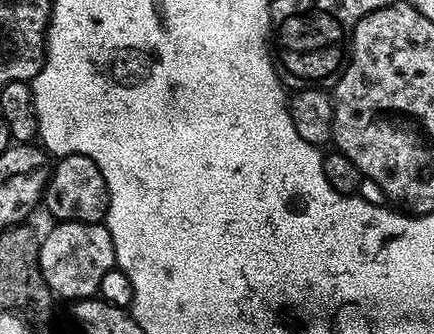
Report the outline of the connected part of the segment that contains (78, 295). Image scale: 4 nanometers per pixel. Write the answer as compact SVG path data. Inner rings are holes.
M58 221L46 237L40 238L39 264L49 290L58 298L84 299L98 292L101 280L114 268L117 256L109 230L101 223Z

